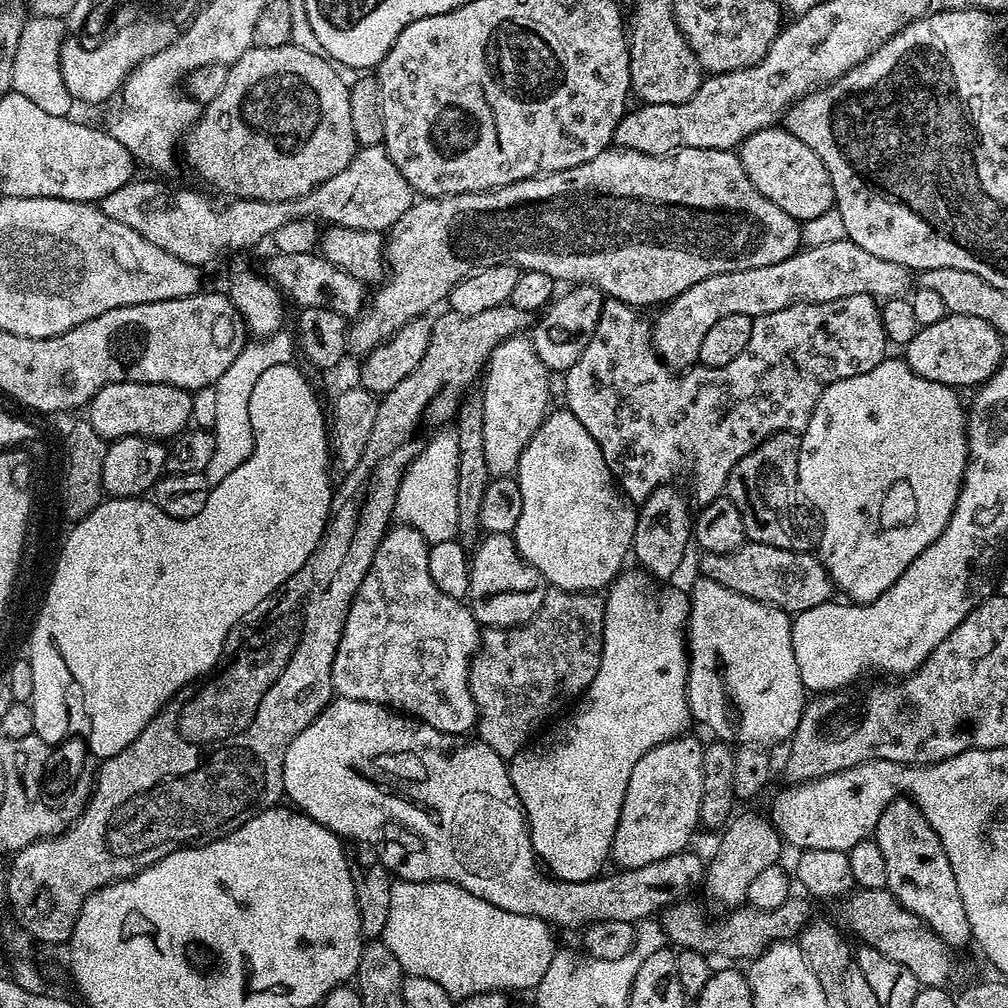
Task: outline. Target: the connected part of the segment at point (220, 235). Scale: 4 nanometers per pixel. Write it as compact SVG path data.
M133 178L98 201L106 218L114 218L114 222L130 226L130 230L142 234L146 242L162 246L166 254L174 254L174 258L182 258L182 262L197 266L205 266L211 260L218 259L228 247L242 247L244 240L251 238L252 212L248 209L251 207L240 202L233 204L236 204L233 208L219 212L198 192L191 192L188 188L167 188L156 180L139 178Z

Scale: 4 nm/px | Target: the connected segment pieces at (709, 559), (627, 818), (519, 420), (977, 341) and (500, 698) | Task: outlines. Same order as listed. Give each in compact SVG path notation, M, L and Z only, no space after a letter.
M746 542L738 550L726 554L701 555L700 568L705 577L751 600L771 604L783 612L805 612L833 599L834 585L824 569L819 555L808 552L792 552L791 547L779 548L765 544Z
M692 734L677 736L651 748L630 770L630 782L626 786L626 798L618 818L618 826L612 839L611 859L620 863L621 869L650 866L662 858L685 851L692 840L692 831L700 824L700 807L702 806L702 754L705 745L699 744Z
M527 335L503 340L492 351L492 358L482 376L482 438L486 442L486 466L493 477L512 476L515 473L522 450L526 450L530 438L534 438L548 415L548 379L548 368L542 358L538 358Z
M949 314L943 316L938 322L921 326L918 334L914 334L912 341L903 349L902 356L914 374L930 382L945 384L947 388L957 390L965 390L964 388L972 390L983 384L985 380L989 380L1000 369L1000 361L1006 356L1003 343L1005 344L1005 341L1000 333L994 330L994 326L990 326L990 322L982 322L982 318Z
M550 590L544 595L542 606L526 623L514 628L483 629L480 647L468 668L468 685L478 713L475 731L480 743L490 746L499 756L517 756L559 708L583 697L602 662L604 602L605 597L596 592Z

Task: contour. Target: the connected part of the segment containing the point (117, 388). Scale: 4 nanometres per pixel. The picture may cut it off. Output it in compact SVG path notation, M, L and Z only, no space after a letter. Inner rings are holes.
M108 384L99 388L86 405L86 419L109 442L127 436L144 436L147 440L171 441L189 427L193 393L169 384Z

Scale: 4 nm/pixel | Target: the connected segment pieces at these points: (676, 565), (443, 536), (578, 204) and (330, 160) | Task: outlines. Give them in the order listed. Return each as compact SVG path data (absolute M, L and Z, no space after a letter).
M664 486L656 488L639 505L630 549L634 560L636 556L637 562L640 563L637 565L647 572L649 577L660 582L671 581L668 579L683 566L688 544L690 548L690 541L694 536L694 512L693 509L688 509L689 497L684 497L680 492L667 492L668 490Z
M440 430L412 459L398 490L395 515L407 527L418 530L429 545L456 539L458 530L458 438L455 431Z
M681 148L667 156L647 156L641 152L630 152L627 150L605 150L590 162L582 166L567 168L561 172L549 172L539 176L531 176L528 180L519 180L513 184L507 184L501 188L494 188L491 192L467 192L457 196L433 196L431 198L417 199L394 222L394 226L386 233L386 279L371 293L370 303L365 307L362 314L358 315L347 325L348 352L363 358L388 337L394 335L406 322L414 318L431 313L431 308L436 303L447 301L448 295L454 290L458 282L478 274L495 264L515 264L521 270L530 272L545 272L550 278L557 282L572 280L573 285L592 284L599 288L605 297L620 300L637 310L644 310L647 304L663 306L673 300L678 294L690 290L698 282L710 278L714 274L726 274L727 272L741 272L742 270L754 270L758 266L774 266L774 262L782 262L793 256L795 252L801 251L801 221L796 220L782 206L774 206L770 198L766 198L750 182L750 178L744 173L744 167L739 155L735 151L714 150L713 148Z
M291 42L283 44L282 46L270 46L269 48L257 48L253 46L243 52L241 56L237 56L231 61L228 73L226 74L226 83L223 84L221 92L218 93L218 98L214 98L209 102L209 104L203 105L200 119L188 129L186 139L182 144L183 155L184 152L188 155L189 166L192 167L202 179L206 180L210 184L213 184L216 188L221 188L226 195L236 196L232 198L239 198L244 202L252 202L257 200L297 200L300 196L310 194L312 189L316 188L322 182L326 182L326 178L334 178L334 174L338 174L338 170L346 170L346 166L350 166L350 162L356 157L358 145L356 143L356 135L354 134L354 118L350 118L350 94L348 93L348 89L349 88L334 74L334 63L331 59L319 56L318 54L310 54L307 50L302 50L302 46L298 46L297 44L293 44Z

